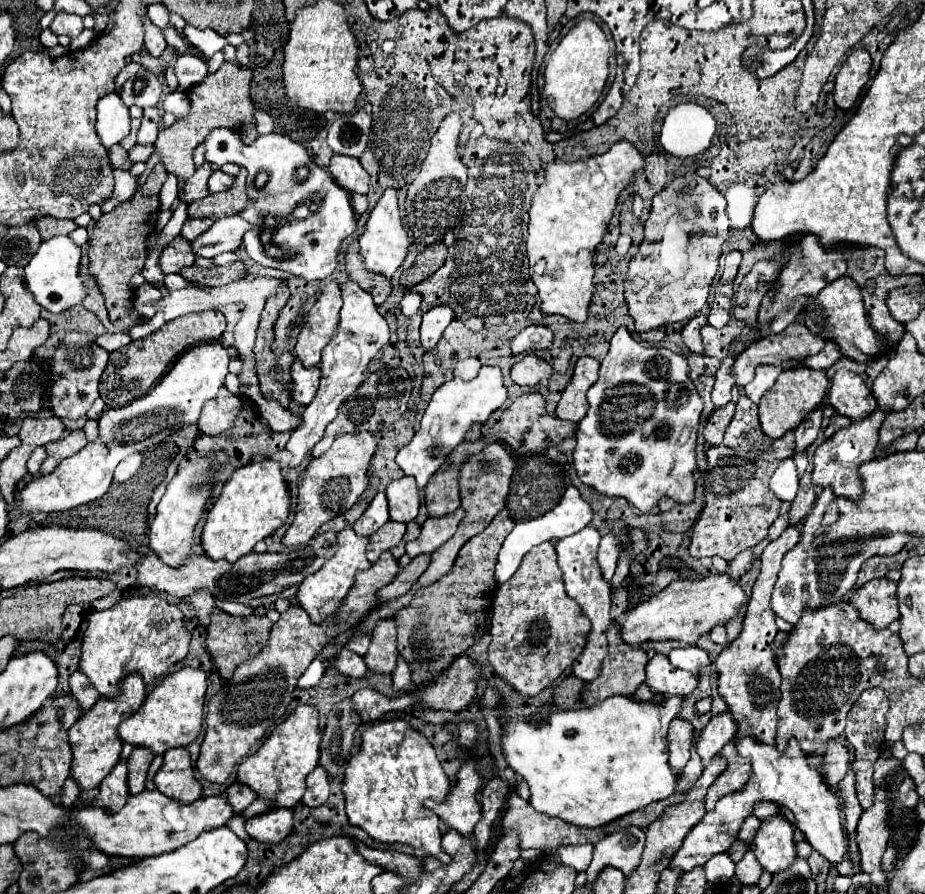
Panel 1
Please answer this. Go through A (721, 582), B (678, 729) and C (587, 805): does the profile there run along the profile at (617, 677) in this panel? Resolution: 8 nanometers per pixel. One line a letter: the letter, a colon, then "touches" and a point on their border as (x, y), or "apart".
A: touches (621, 637)
B: apart
C: touches (606, 698)

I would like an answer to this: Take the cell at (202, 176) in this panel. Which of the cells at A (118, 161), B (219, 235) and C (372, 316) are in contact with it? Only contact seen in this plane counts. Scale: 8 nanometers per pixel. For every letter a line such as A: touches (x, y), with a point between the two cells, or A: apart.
A: apart
B: apart
C: apart

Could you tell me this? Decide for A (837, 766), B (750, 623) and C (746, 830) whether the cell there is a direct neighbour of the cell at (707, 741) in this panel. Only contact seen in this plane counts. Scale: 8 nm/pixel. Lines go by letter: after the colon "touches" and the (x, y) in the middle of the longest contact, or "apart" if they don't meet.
A: apart
B: touches (734, 721)
C: apart

